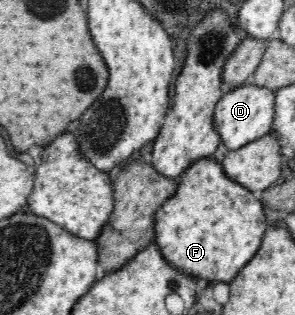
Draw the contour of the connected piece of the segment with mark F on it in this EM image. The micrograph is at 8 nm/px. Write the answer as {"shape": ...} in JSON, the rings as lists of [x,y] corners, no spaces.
{"shape":[[[220,156],[200,158],[179,177],[176,192],[155,212],[155,242],[176,270],[200,280],[232,282],[258,252],[267,231],[265,207],[225,174]]]}

